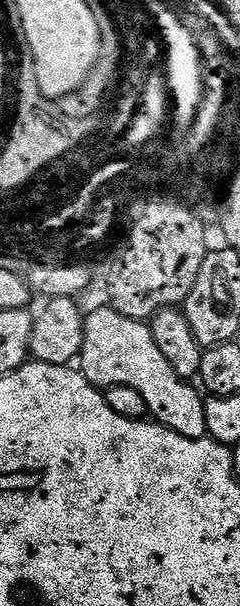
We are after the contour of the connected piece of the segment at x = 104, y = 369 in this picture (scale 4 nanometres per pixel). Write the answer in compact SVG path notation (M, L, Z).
M112 305L104 306L85 315L83 349L79 356L79 370L85 380L98 389L131 385L131 389L136 389L143 401L147 401L149 415L161 426L188 439L206 438L207 417L202 392L171 369L167 357L163 357L159 345L155 345L148 322L123 317Z

